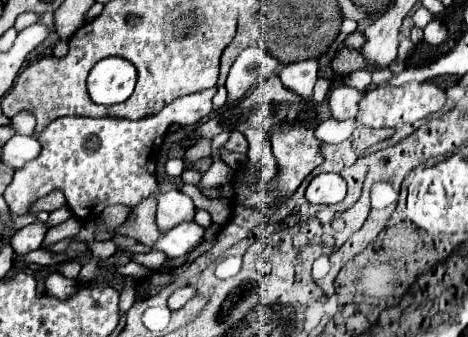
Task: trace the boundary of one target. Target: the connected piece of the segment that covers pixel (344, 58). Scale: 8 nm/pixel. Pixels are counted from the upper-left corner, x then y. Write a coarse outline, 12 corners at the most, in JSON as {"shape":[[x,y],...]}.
{"shape":[[341,48],[333,60],[337,74],[375,72],[359,50]]}

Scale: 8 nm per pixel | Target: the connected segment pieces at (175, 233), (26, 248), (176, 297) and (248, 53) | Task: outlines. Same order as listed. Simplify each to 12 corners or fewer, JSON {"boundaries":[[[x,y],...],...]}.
{"boundaries":[[[185,222],[163,234],[145,252],[169,260],[189,256],[203,242],[203,228]],[[35,220],[21,228],[11,246],[15,254],[27,254],[41,246],[47,222]],[[193,286],[175,290],[169,308],[183,308],[195,294]],[[259,46],[245,48],[227,76],[229,102],[279,62]]]}

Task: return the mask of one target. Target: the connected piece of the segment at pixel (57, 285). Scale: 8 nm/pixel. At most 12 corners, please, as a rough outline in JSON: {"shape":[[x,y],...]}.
{"shape":[[49,274],[47,292],[55,298],[69,298],[77,290],[75,280]]}

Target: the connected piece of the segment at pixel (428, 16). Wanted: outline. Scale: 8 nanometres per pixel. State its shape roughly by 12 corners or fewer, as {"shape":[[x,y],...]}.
{"shape":[[425,6],[413,14],[413,22],[419,28],[425,28],[435,20]]}

